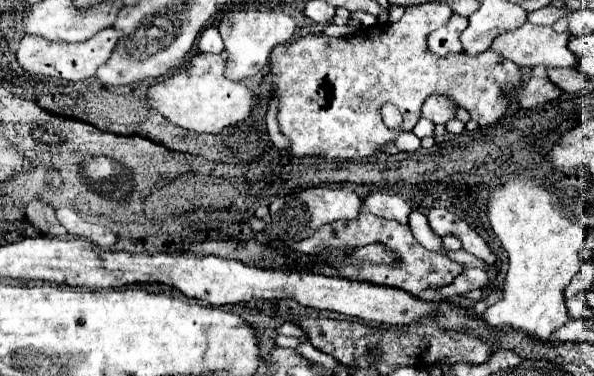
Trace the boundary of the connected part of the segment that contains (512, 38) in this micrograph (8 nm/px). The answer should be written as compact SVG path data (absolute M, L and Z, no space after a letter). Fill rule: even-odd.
M523 23L515 31L507 31L495 37L491 49L505 59L513 61L519 67L535 67L535 65L545 65L545 67L577 67L575 53L567 47L571 33L555 33L551 27L543 25L533 25L533 23Z

